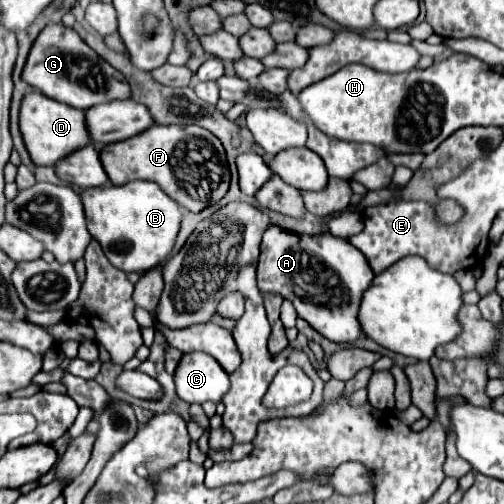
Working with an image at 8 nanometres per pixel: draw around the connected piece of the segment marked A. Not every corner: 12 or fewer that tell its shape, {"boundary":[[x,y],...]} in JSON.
{"boundary":[[264,233],[260,291],[330,341],[362,335],[374,273],[348,239]]}

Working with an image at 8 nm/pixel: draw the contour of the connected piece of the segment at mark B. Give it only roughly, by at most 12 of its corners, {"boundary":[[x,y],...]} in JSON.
{"boundary":[[156,183],[80,195],[88,231],[130,273],[162,263],[182,211]]}

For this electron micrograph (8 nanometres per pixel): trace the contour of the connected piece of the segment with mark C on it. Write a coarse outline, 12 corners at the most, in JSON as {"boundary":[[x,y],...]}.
{"boundary":[[214,357],[178,361],[174,383],[186,403],[220,403],[230,379]]}

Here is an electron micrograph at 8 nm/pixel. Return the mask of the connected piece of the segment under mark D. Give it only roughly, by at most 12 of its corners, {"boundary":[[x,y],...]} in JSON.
{"boundary":[[38,91],[20,133],[34,165],[90,143],[84,111]]}

